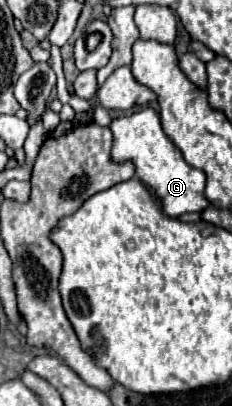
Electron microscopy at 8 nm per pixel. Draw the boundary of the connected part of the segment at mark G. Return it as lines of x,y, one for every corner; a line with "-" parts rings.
144,108
130,116
114,118
110,130
114,138
110,160
116,164
132,162
136,168
136,178
154,190
154,196
160,202
162,212
166,216
178,218
186,212
202,212
210,206
210,202
204,196
204,184
206,184
204,172
192,168
184,160
182,152
174,146
174,142
168,140
168,136
162,130
160,114
154,108

